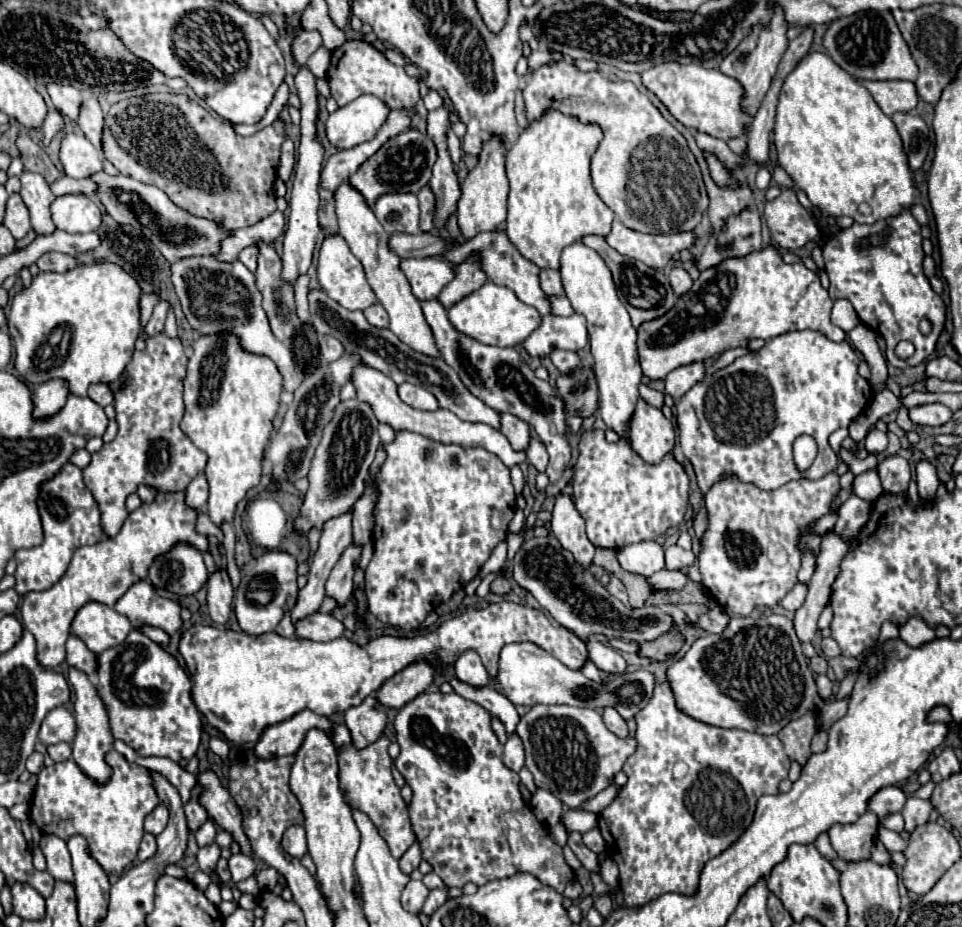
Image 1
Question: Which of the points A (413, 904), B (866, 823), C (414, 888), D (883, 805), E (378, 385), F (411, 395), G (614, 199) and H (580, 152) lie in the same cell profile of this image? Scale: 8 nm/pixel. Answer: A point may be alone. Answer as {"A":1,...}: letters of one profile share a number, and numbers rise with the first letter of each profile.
{"A":1,"B":2,"C":1,"D":3,"E":4,"F":5,"G":6,"H":7}

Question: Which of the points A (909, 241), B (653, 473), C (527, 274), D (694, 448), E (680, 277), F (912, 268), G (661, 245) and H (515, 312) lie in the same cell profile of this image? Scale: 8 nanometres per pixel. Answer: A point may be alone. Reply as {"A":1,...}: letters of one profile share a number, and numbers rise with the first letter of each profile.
{"A":1,"B":2,"C":3,"D":4,"E":5,"F":1,"G":6,"H":7}

